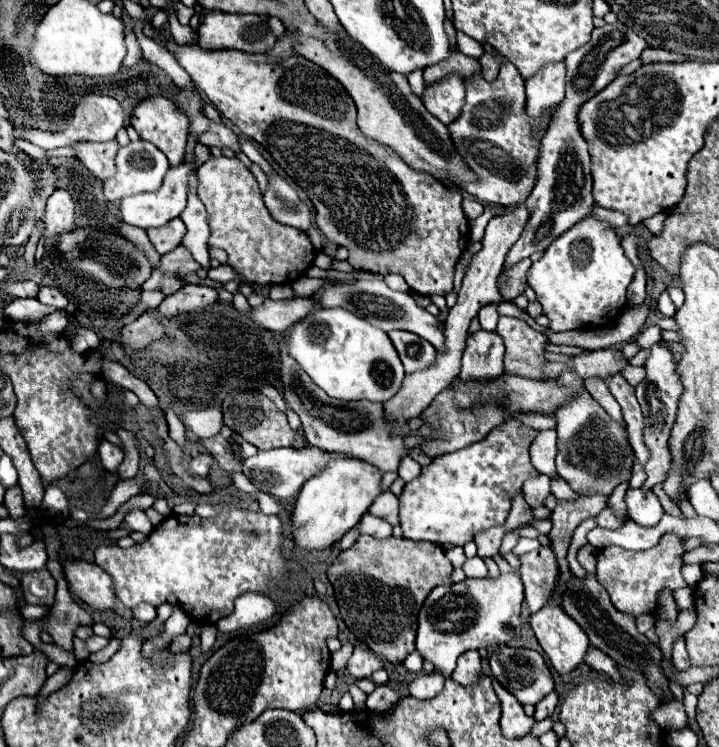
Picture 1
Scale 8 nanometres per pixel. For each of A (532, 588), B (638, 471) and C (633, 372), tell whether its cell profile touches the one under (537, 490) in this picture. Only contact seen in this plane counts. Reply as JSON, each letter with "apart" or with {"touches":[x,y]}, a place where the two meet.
{"A":"apart","B":"apart","C":"apart"}

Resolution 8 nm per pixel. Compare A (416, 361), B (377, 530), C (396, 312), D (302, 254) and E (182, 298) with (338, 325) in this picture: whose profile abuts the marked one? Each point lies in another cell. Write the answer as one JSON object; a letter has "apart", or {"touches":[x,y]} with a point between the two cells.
{"A":{"touches":[397,354]},"B":"apart","C":{"touches":[355,315]},"D":"apart","E":"apart"}

